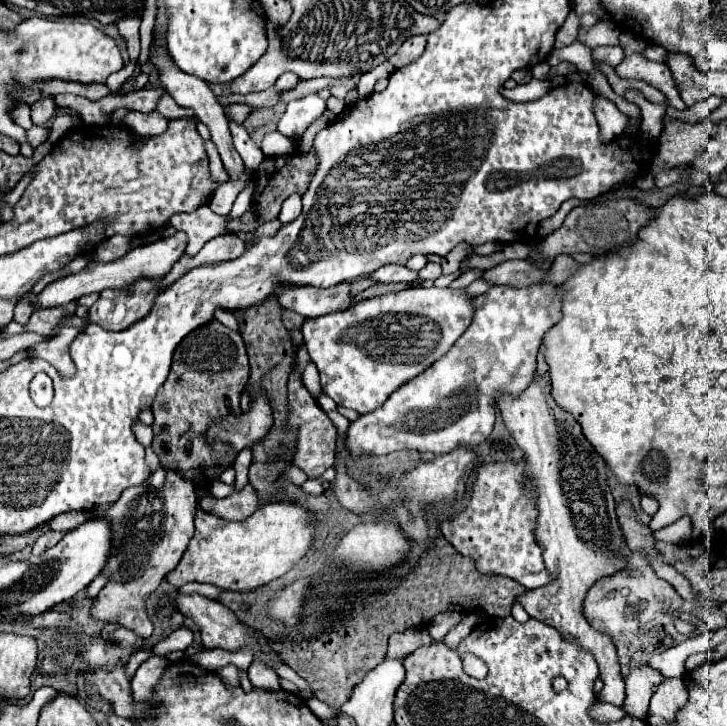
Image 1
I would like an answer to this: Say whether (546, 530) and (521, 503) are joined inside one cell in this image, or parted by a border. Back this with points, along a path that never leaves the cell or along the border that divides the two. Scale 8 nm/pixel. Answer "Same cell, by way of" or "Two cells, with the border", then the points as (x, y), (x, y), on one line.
Two cells, with the border (549, 570), (546, 568), (546, 563), (542, 556), (542, 544), (536, 538), (538, 508), (535, 507), (536, 495), (535, 483), (533, 482)

